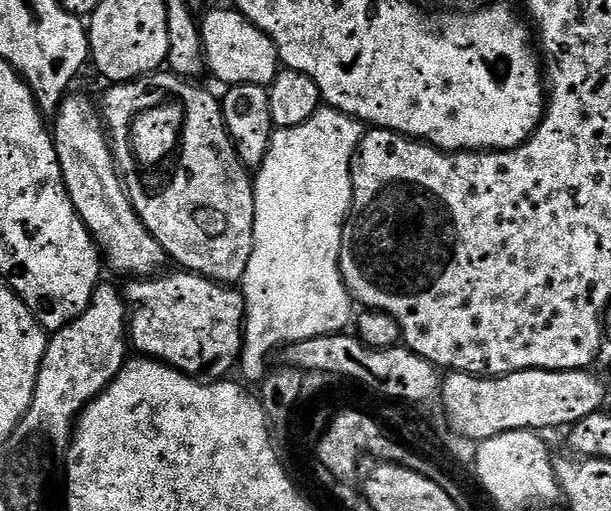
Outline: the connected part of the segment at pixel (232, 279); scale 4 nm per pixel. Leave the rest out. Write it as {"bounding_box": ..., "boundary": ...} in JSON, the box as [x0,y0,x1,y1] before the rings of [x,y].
{"bounding_box":[140,90,254,285],"boundary":[[[208,90],[205,95],[192,95],[188,99],[188,131],[184,131],[184,167],[180,167],[180,179],[176,187],[164,195],[164,199],[152,199],[152,203],[140,203],[140,220],[158,241],[165,256],[176,262],[177,268],[191,271],[216,283],[236,285],[243,280],[246,265],[250,265],[250,253],[254,245],[254,186],[249,168],[240,159],[234,141],[224,124],[224,108],[219,98]]]}

